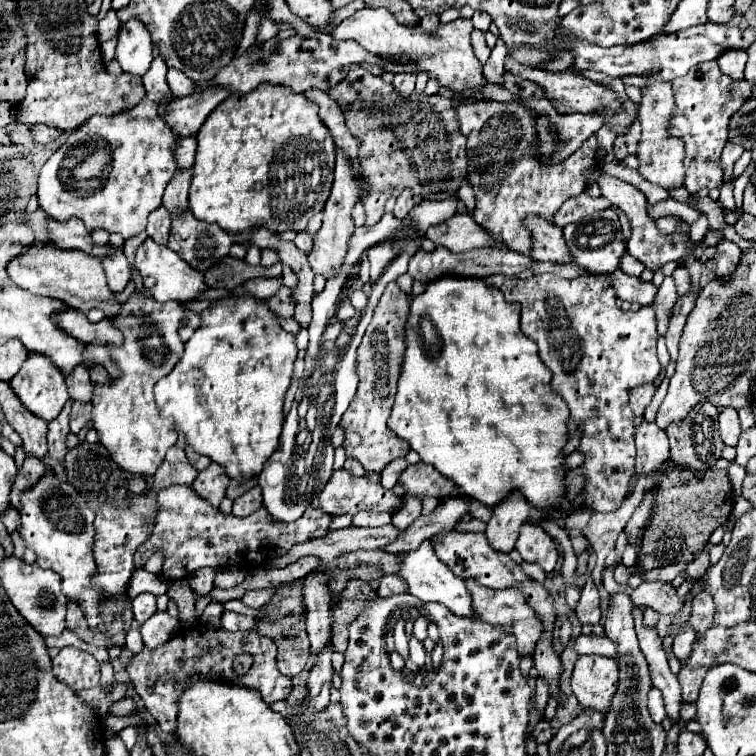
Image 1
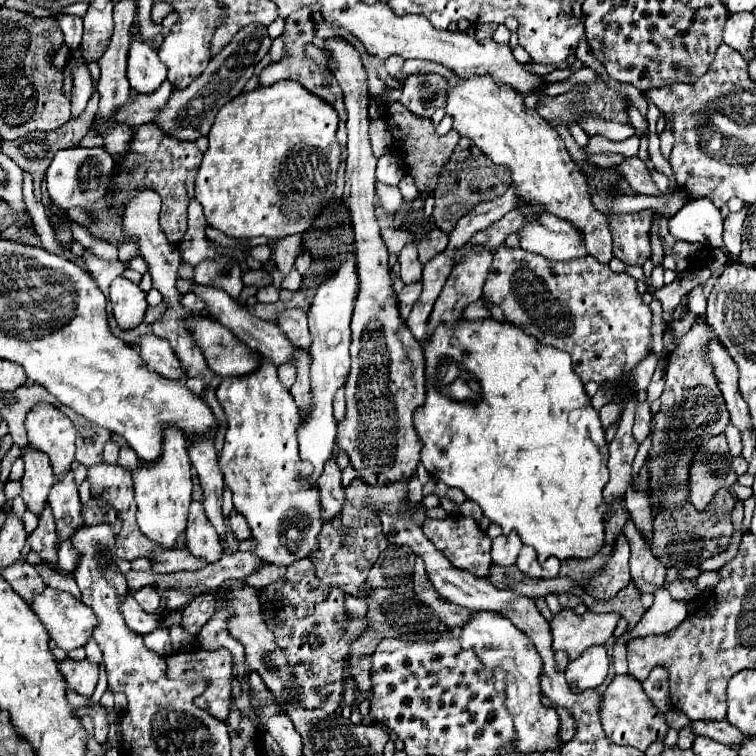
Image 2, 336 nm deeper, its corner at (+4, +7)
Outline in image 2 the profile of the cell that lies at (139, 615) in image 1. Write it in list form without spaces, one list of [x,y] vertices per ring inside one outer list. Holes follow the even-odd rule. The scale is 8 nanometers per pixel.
[[[142,587],[142,589],[134,591],[132,597],[138,601],[138,605],[140,605],[144,611],[154,613],[154,611],[160,607],[160,593],[158,593],[154,587]]]

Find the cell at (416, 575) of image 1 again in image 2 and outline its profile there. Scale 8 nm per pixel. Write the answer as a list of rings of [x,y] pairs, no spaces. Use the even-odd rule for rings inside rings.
[[[472,611],[468,621],[460,627],[460,637],[464,647],[476,649],[482,663],[490,667],[490,671],[494,673],[496,683],[502,683],[502,689],[506,691],[506,707],[514,717],[516,749],[522,753],[530,753],[530,751],[544,753],[548,749],[560,749],[558,715],[556,709],[544,707],[540,701],[538,675],[542,669],[542,659],[536,647],[530,643],[528,635],[518,627],[514,627],[512,621],[500,613]]]

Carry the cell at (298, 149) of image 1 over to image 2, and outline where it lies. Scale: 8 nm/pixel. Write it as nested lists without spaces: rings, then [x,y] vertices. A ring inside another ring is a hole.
[[[278,81],[254,91],[240,93],[226,103],[214,119],[208,133],[210,145],[196,175],[194,197],[204,207],[208,225],[228,237],[250,239],[264,235],[278,239],[292,233],[304,233],[334,195],[340,147],[336,143],[338,113],[330,103],[318,99],[296,81]]]

